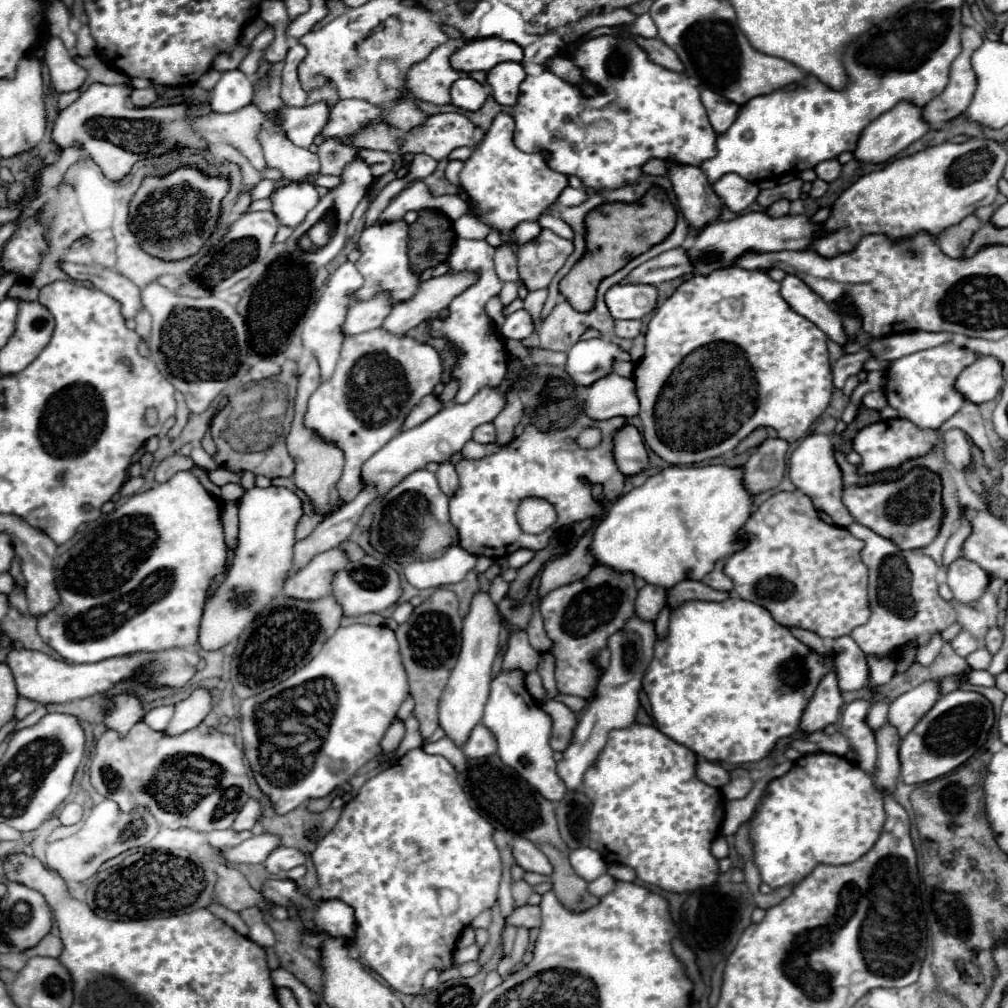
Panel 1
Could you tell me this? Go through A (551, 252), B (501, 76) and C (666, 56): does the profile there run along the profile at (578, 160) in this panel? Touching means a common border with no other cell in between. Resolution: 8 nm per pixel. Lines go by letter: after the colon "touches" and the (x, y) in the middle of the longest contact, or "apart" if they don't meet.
A: apart
B: touches (519, 92)
C: touches (653, 60)

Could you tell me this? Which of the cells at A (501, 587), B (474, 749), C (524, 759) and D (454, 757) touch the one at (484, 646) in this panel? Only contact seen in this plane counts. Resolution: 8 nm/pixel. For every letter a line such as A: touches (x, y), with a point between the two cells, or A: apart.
A: touches (490, 599)
B: touches (470, 733)
C: touches (487, 700)
D: touches (453, 742)

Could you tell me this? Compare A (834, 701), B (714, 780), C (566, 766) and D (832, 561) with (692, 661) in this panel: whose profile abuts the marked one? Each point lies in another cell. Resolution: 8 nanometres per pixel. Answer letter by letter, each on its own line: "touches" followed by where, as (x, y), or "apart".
A: touches (810, 698)
B: touches (707, 760)
C: touches (648, 663)
D: touches (762, 606)

